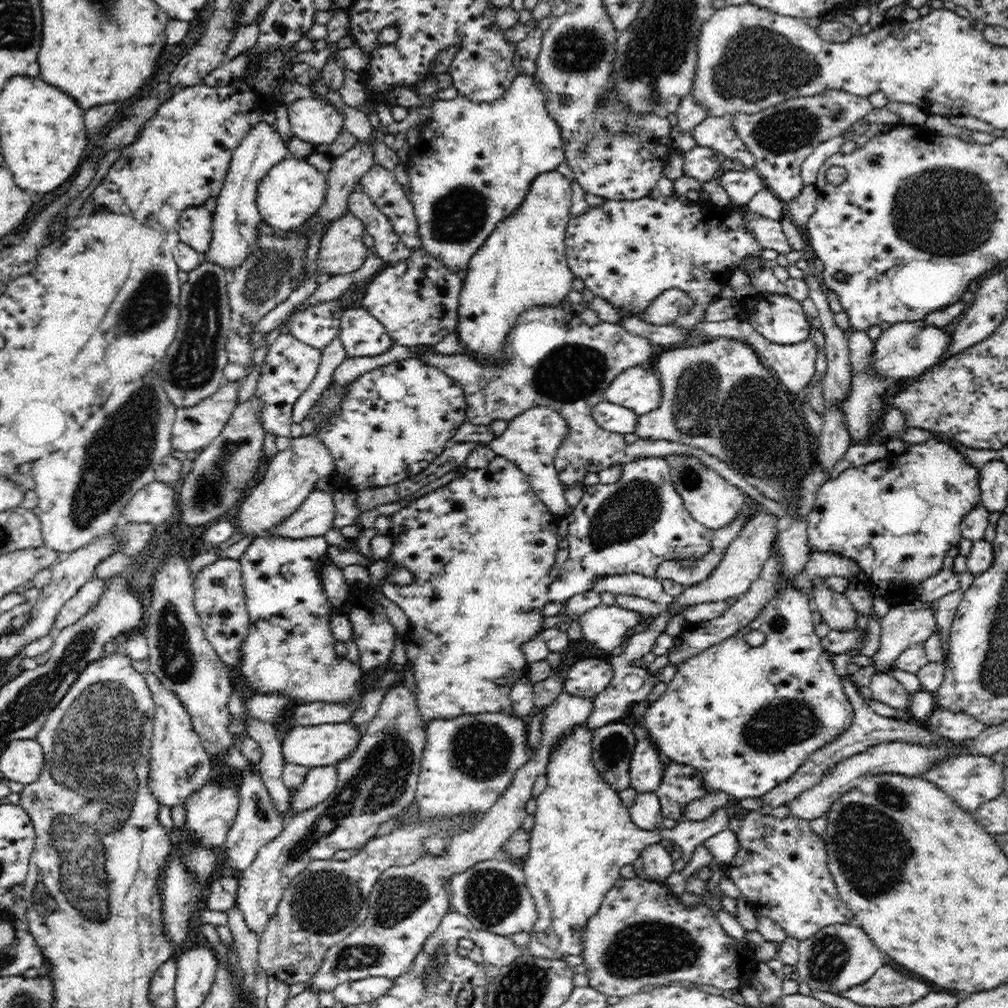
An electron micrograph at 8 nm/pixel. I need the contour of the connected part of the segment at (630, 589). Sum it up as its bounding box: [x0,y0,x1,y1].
[590,572,673,610]

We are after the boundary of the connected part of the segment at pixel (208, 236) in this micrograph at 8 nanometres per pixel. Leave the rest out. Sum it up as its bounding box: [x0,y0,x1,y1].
[178,207,212,253]

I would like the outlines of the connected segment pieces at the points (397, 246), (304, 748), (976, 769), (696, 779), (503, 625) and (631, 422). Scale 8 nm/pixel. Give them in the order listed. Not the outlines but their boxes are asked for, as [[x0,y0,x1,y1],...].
[[348,186,414,267],[280,723,361,766],[922,756,1004,812],[655,760,720,822],[369,455,560,730],[592,401,638,435]]

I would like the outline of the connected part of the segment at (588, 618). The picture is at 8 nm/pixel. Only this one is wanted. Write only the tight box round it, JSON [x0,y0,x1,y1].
[578,604,643,652]

